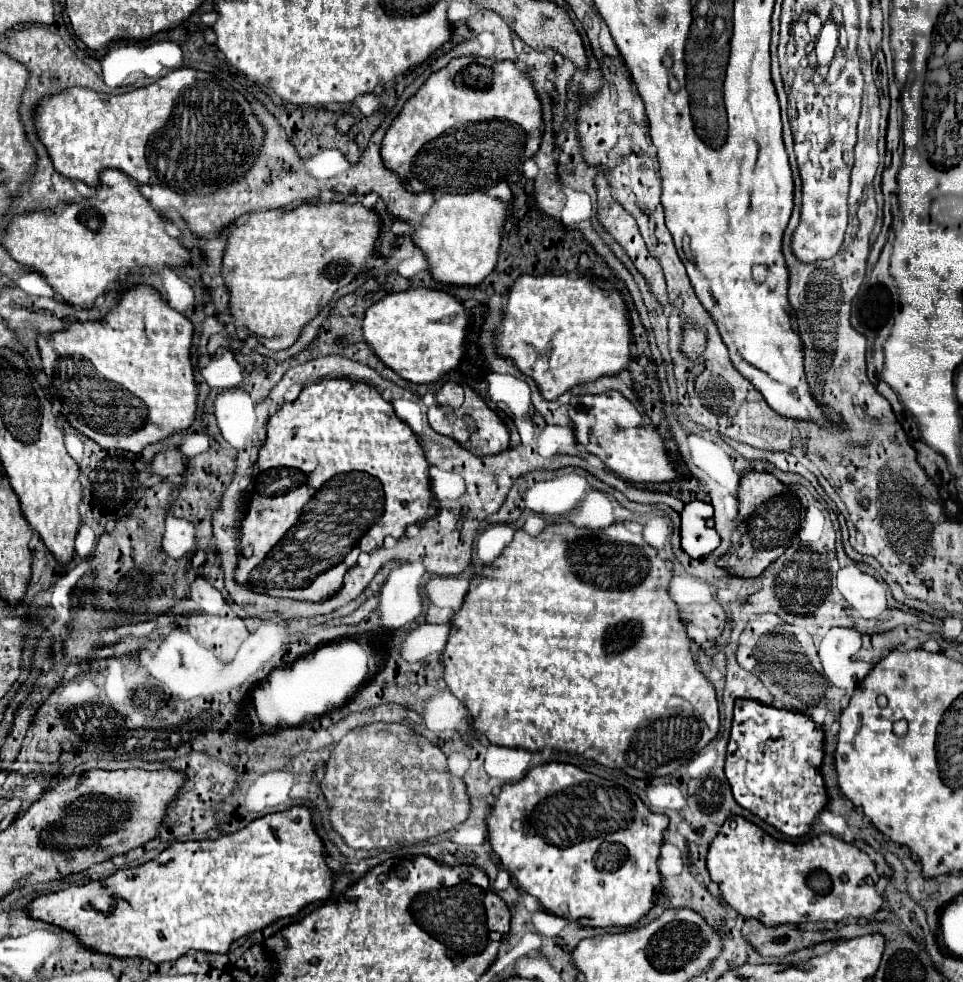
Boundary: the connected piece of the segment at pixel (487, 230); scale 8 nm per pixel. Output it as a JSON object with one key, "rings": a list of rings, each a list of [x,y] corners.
{"rings":[[[480,192],[444,194],[424,216],[422,226],[412,234],[412,238],[414,244],[426,254],[430,272],[438,282],[478,286],[496,266],[508,218],[512,218],[510,202],[482,196]]]}

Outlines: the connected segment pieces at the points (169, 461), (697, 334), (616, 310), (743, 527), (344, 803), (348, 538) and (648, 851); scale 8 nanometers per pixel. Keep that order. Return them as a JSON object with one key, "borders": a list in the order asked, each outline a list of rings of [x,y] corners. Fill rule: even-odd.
{"borders":[[[[162,450],[154,456],[154,462],[150,468],[154,474],[160,474],[164,478],[176,476],[186,470],[186,456],[178,450]]],[[[686,326],[686,328],[684,328],[684,344],[682,344],[682,350],[684,350],[684,354],[686,354],[688,358],[694,360],[698,354],[702,354],[704,344],[706,344],[704,330],[694,328],[694,326]]],[[[566,274],[554,276],[520,276],[510,294],[508,304],[504,310],[504,322],[498,326],[498,352],[510,358],[516,368],[534,378],[540,386],[540,392],[546,400],[556,400],[566,394],[570,388],[594,382],[602,376],[614,376],[628,368],[632,356],[632,326],[628,318],[628,308],[616,288],[612,288],[606,280],[592,280],[592,278],[570,278]]],[[[770,472],[744,474],[740,480],[738,502],[740,502],[738,530],[742,532],[742,540],[722,558],[720,564],[734,576],[744,578],[760,576],[776,558],[780,558],[786,552],[786,548],[798,536],[800,520],[796,520],[798,518],[796,514],[800,514],[804,506],[800,504],[796,494]]],[[[376,722],[350,730],[330,754],[322,792],[330,806],[334,830],[340,832],[348,846],[366,850],[430,840],[462,824],[472,808],[464,780],[448,770],[446,754],[406,724]]],[[[340,378],[340,380],[322,380],[316,384],[308,384],[300,396],[294,402],[286,402],[270,420],[268,420],[268,438],[260,450],[260,458],[258,458],[258,474],[254,480],[254,490],[252,490],[252,502],[248,504],[248,514],[242,522],[240,528],[240,540],[244,546],[252,546],[252,554],[240,556],[240,566],[236,572],[236,580],[240,584],[248,584],[252,586],[252,590],[258,590],[260,594],[268,594],[268,596],[276,596],[276,598],[292,598],[292,600],[310,600],[310,602],[320,602],[324,598],[330,598],[332,594],[336,594],[342,586],[342,576],[344,572],[354,566],[356,560],[356,550],[358,552],[372,552],[378,546],[382,546],[386,536],[392,538],[402,538],[406,534],[406,528],[412,524],[420,524],[428,518],[434,518],[438,508],[432,504],[432,490],[430,490],[430,464],[424,456],[420,438],[410,430],[410,426],[406,422],[402,422],[396,414],[390,402],[386,402],[382,398],[382,394],[366,384],[366,382],[352,382],[348,378]],[[334,478],[340,478],[338,484],[340,488],[348,488],[348,494],[340,494],[340,516],[318,516],[322,514],[318,508],[318,492]]],[[[550,762],[546,766],[536,766],[532,768],[520,782],[516,784],[504,784],[500,794],[496,796],[496,804],[492,806],[492,814],[488,818],[488,840],[492,844],[492,850],[498,854],[502,866],[506,870],[510,870],[512,874],[516,874],[518,884],[524,892],[532,894],[534,898],[538,898],[544,906],[546,912],[552,912],[556,916],[574,920],[582,926],[632,926],[636,924],[640,918],[644,918],[652,906],[654,906],[654,896],[658,892],[658,888],[662,886],[662,876],[658,870],[658,860],[660,860],[660,848],[664,844],[664,830],[668,828],[668,816],[666,814],[656,814],[650,812],[648,806],[640,800],[638,794],[616,786],[610,780],[598,778],[594,774],[588,774],[572,764],[558,764],[558,762]]]]}

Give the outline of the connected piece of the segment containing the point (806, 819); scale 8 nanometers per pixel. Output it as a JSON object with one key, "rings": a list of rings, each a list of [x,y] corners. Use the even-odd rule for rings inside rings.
{"rings":[[[736,700],[726,756],[726,778],[736,802],[782,834],[806,836],[828,804],[822,778],[824,730],[812,718],[756,700]]]}

